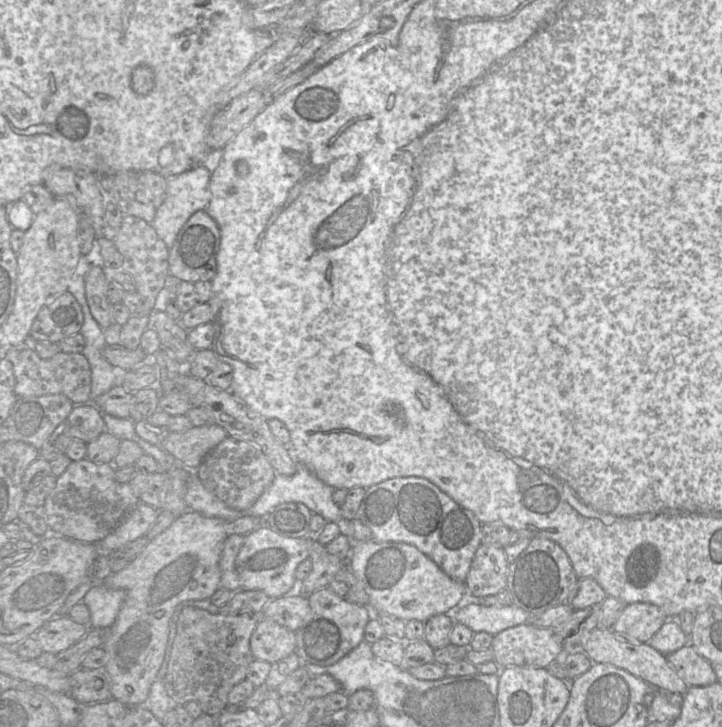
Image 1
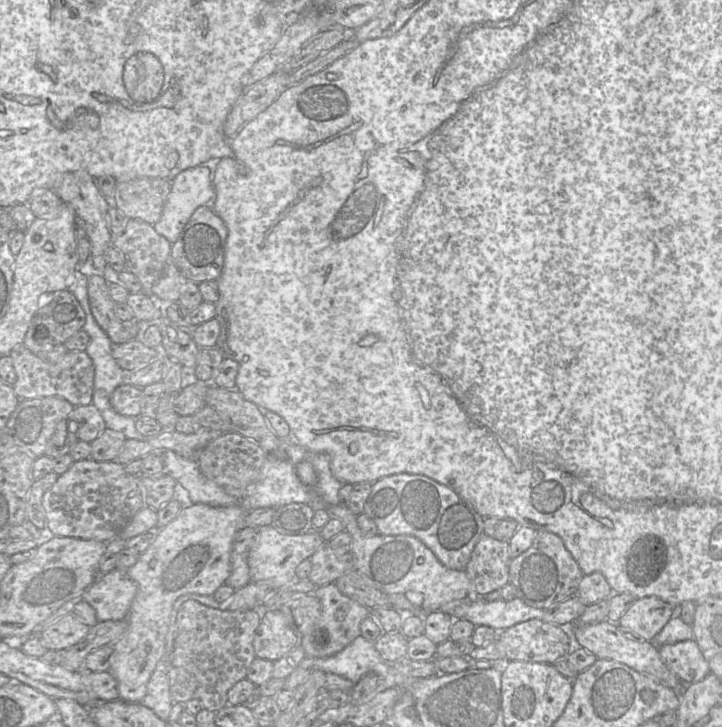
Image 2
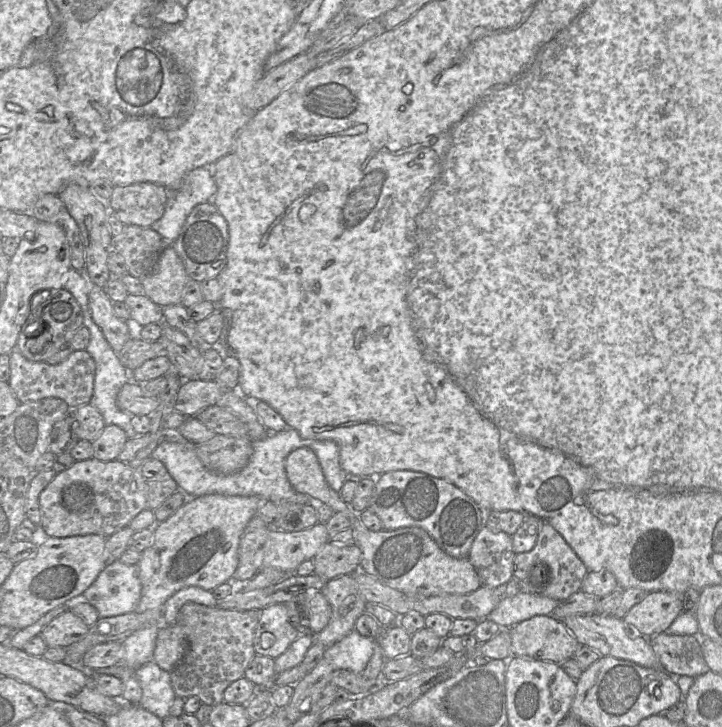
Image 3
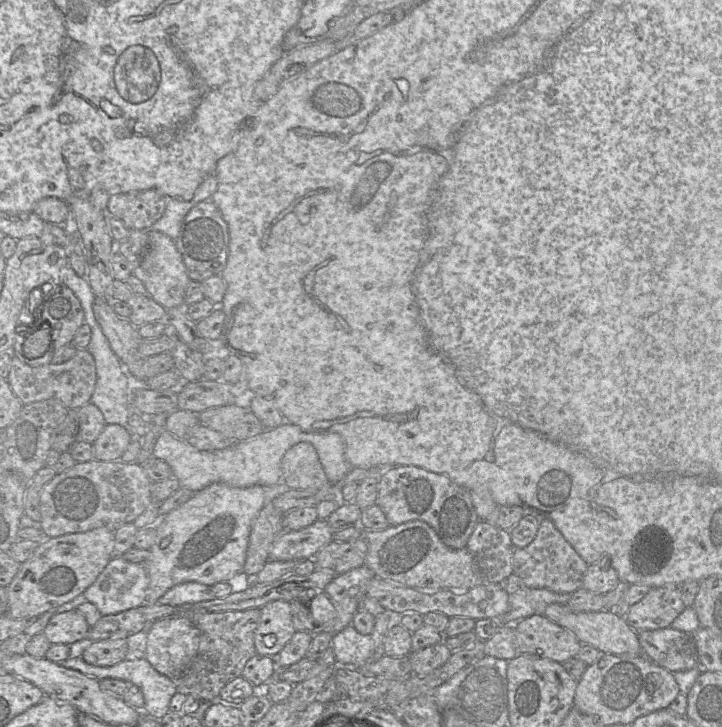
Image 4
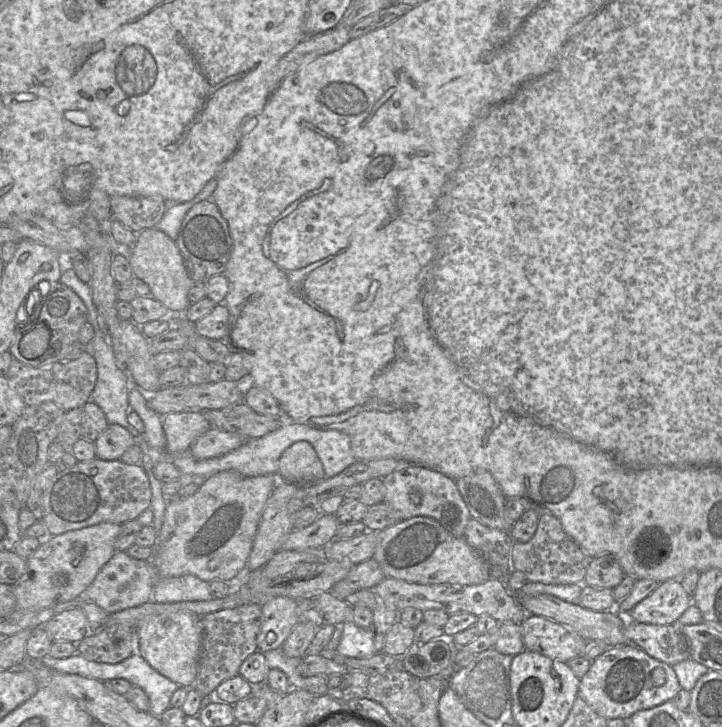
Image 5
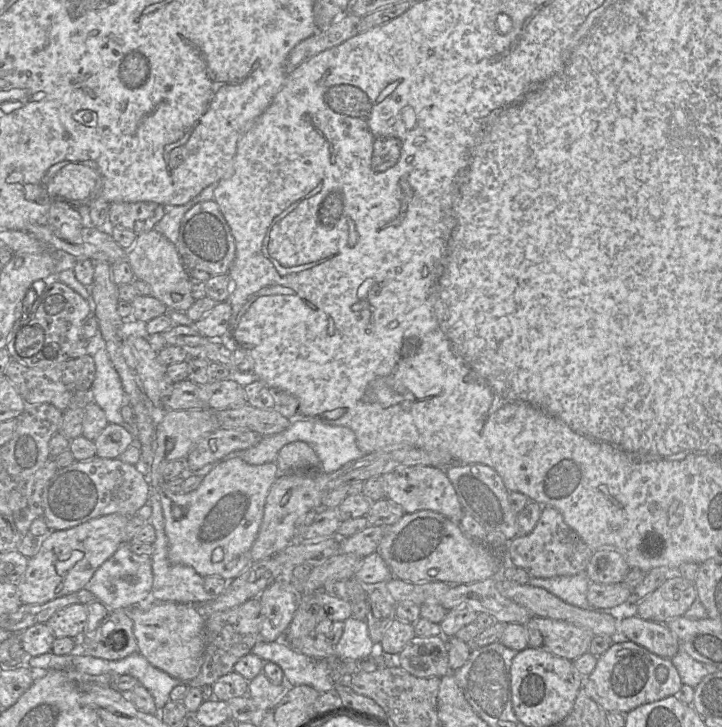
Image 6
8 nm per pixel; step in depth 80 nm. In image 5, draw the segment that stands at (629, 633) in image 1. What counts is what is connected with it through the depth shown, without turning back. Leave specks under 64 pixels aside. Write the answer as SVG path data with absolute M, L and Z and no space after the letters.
M667 580L627 615L627 619L644 624L669 625L675 623L692 602L692 596L682 587L680 580Z

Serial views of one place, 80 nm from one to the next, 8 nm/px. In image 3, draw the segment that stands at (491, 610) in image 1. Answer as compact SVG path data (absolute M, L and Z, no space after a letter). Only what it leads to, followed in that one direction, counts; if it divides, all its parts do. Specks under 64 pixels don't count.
M520 591L512 597L503 596L486 619L502 629L510 629L534 616L551 615L558 605L554 599Z

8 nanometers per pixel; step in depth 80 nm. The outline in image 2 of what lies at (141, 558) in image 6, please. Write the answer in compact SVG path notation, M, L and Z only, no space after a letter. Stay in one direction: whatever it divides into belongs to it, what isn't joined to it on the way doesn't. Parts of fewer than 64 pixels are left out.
M115 568L106 574L101 574L84 592L83 599L95 610L98 622L116 621L127 618L136 593L137 585L127 576L126 570Z

